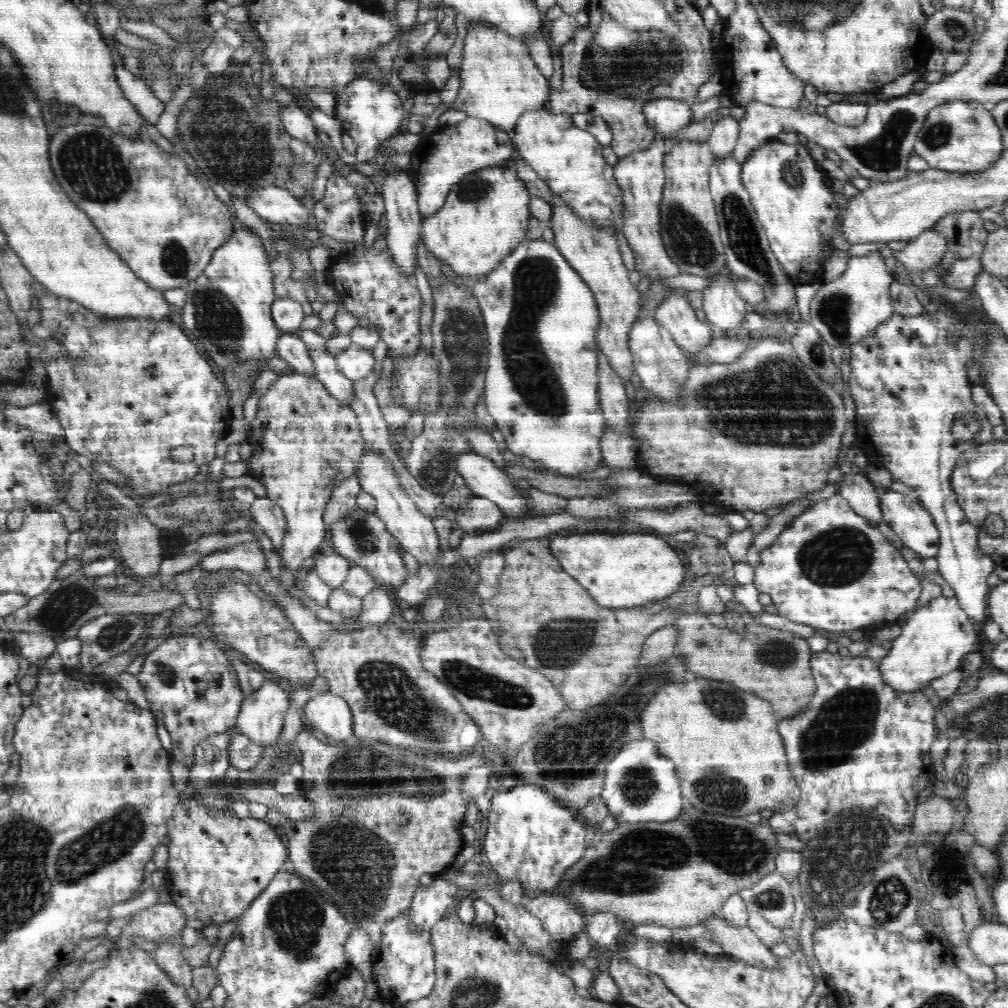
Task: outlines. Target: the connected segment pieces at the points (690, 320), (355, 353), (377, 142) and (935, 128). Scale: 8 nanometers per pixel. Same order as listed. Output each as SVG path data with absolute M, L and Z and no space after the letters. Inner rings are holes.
M672 291L652 315L672 335L680 349L701 354L701 350L713 339L712 329L710 322L700 321L694 311L685 296Z
M354 343L345 348L344 352L336 354L335 357L338 370L350 381L368 378L370 372L374 370L374 366L376 366L372 351L360 348Z
M355 78L347 87L336 94L335 118L340 122L343 134L348 134L356 142L358 163L372 163L376 154L382 152L386 140L400 133L402 120L409 116L403 108L400 96L388 85L379 81Z
M948 101L937 105L930 110L924 127L917 136L914 151L926 160L929 168L956 174L978 174L978 172L988 170L992 164L996 164L1000 160L1000 155L1004 150L1002 133L992 119L991 107L976 101Z

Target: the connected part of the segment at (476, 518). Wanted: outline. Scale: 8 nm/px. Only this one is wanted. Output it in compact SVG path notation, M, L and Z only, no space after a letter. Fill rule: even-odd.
M473 496L468 504L461 504L455 509L456 523L464 534L490 533L502 526L502 518L506 514L491 500Z

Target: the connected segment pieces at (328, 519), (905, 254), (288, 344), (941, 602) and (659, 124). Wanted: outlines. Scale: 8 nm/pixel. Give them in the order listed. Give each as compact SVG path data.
M357 473L352 474L344 482L340 482L332 490L332 496L330 496L330 500L324 508L324 522L327 526L332 526L334 522L342 520L344 516L348 516L350 512L356 510L357 496L360 492L361 488Z
M928 229L908 242L900 252L893 252L899 266L904 266L910 274L918 274L934 268L946 254L948 242L936 229Z
M281 331L279 339L276 341L277 355L285 360L292 370L315 378L313 371L313 362L310 358L307 346L302 339L296 335L296 332Z
M940 596L918 608L893 640L890 653L881 661L884 681L900 692L919 690L952 670L962 668L965 656L978 650L980 627L966 615L958 600Z
M661 97L660 100L648 101L643 112L648 125L656 130L657 137L666 138L667 142L673 144L676 140L672 140L671 135L692 123L690 107L689 102Z

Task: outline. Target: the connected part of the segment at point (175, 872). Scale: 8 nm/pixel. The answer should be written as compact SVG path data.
M184 799L177 804L176 810L172 815L172 818L167 822L168 839L166 845L169 850L169 860L166 864L166 878L169 884L169 892L171 893L172 901L174 905L180 907L186 912L187 920L200 920L203 926L222 926L226 922L234 922L237 918L243 915L243 912L250 906L250 903L265 889L275 874L281 872L283 864L289 860L289 854L286 851L284 842L278 836L278 833L274 831L274 828L265 820L256 819L253 817L239 818L232 814L229 809L216 810L206 805L202 805L200 801L196 799Z

